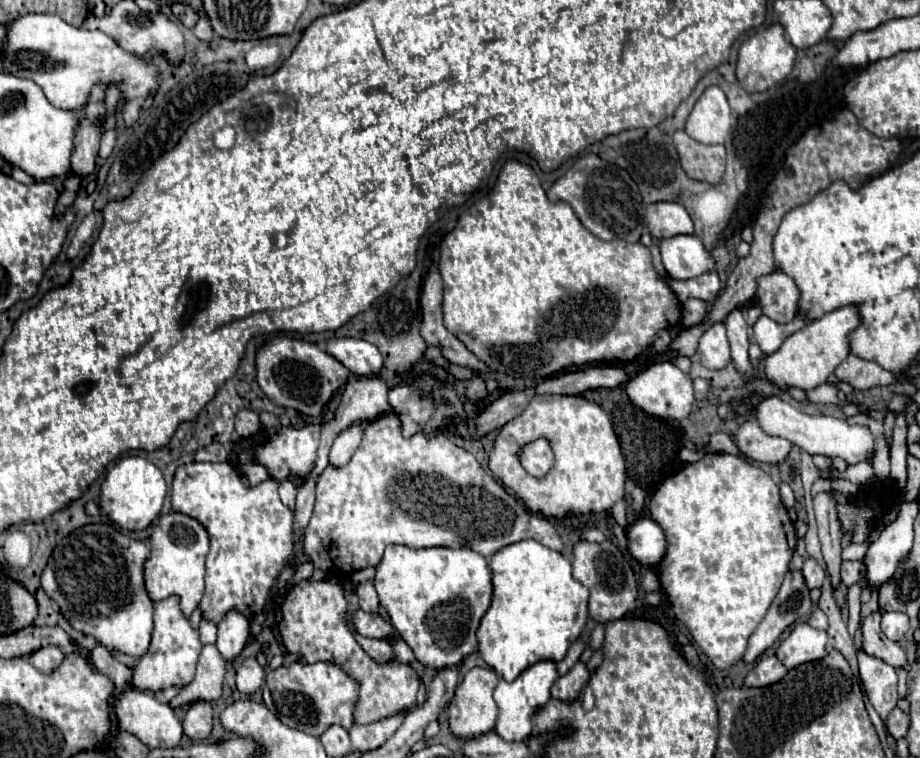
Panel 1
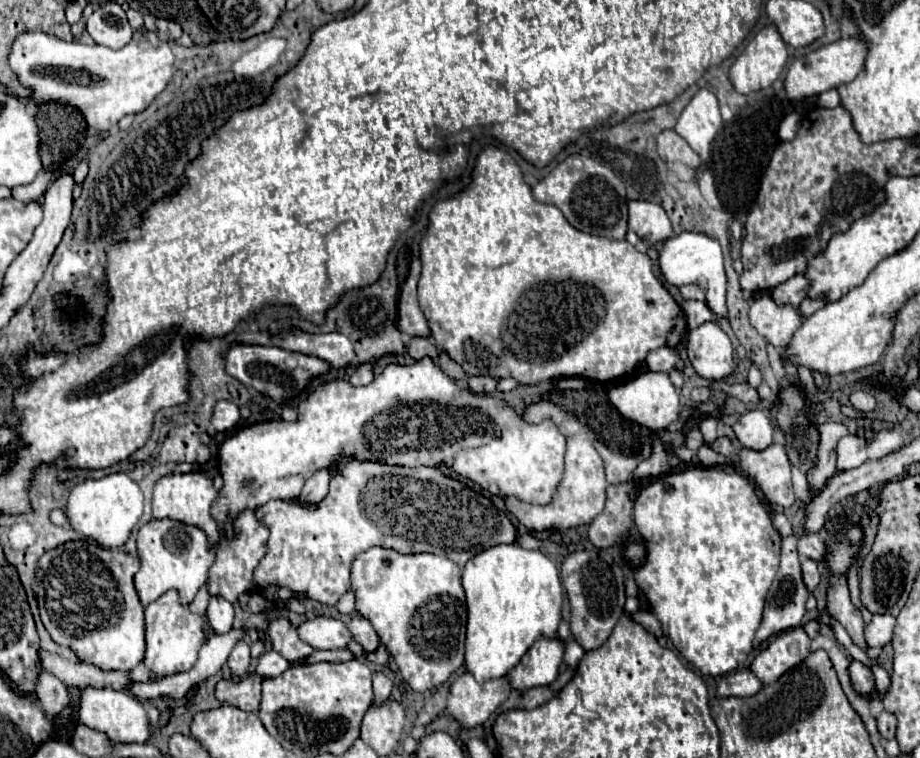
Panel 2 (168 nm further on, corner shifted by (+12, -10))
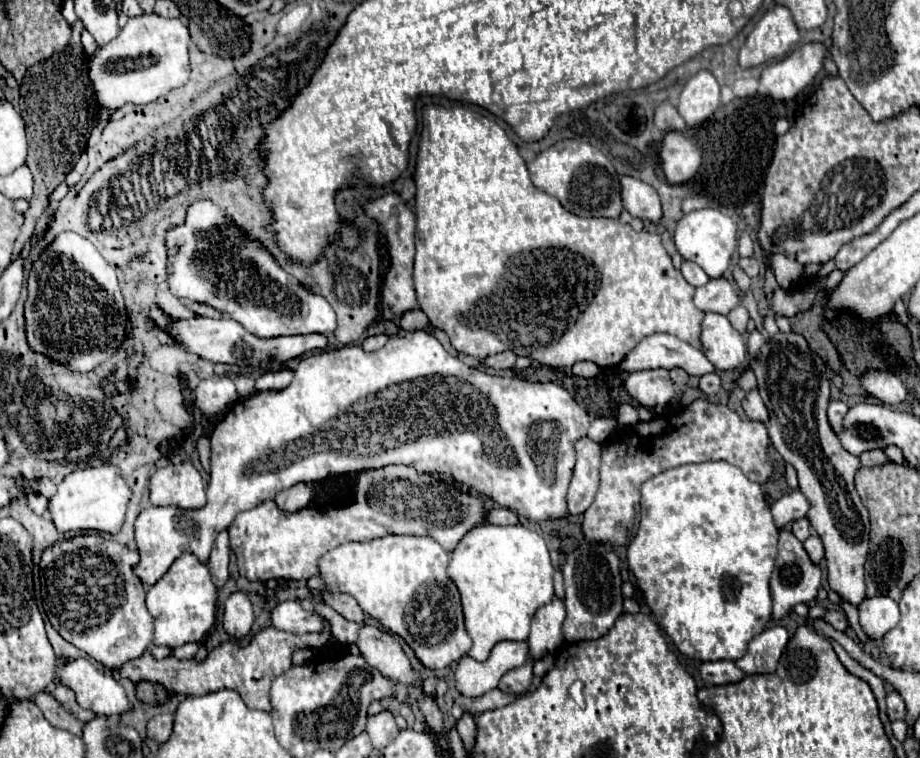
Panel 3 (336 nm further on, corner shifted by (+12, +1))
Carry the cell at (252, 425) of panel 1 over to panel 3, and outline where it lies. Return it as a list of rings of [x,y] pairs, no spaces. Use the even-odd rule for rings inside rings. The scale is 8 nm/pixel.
[[[215,376],[209,380],[201,380],[199,386],[195,388],[195,406],[207,414],[215,416],[217,412],[225,410],[237,400],[237,390],[235,384],[229,376]]]

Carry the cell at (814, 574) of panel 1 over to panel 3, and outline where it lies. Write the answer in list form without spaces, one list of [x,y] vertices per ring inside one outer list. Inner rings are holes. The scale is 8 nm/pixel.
[[[817,534],[809,536],[809,538],[803,542],[803,546],[805,546],[805,550],[807,550],[809,558],[811,558],[815,564],[819,564],[819,562],[823,560],[825,550],[823,550],[823,542],[819,540],[819,536],[817,536]]]

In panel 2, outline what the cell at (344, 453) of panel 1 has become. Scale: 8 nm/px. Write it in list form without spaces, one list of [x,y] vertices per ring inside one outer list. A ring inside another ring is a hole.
[[[323,469],[323,471],[317,471],[315,475],[311,475],[311,479],[307,479],[303,491],[301,491],[301,497],[299,501],[303,503],[319,503],[325,495],[327,495],[327,487],[329,487],[329,469]]]

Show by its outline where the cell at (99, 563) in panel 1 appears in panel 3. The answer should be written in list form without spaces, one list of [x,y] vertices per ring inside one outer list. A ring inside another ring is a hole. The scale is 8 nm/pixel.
[[[93,532],[93,534],[87,534],[87,536],[75,536],[75,538],[71,538],[71,540],[61,540],[61,542],[53,544],[51,548],[47,548],[47,550],[43,552],[41,564],[39,564],[39,566],[41,566],[43,610],[45,610],[47,618],[49,618],[49,622],[53,624],[53,628],[55,628],[67,642],[71,642],[71,644],[77,646],[79,650],[85,650],[91,658],[95,658],[101,666],[105,666],[105,668],[109,668],[109,670],[117,670],[117,668],[121,668],[125,662],[143,656],[143,652],[147,650],[149,642],[153,642],[153,618],[151,618],[151,614],[149,614],[149,610],[147,610],[147,606],[145,606],[145,590],[143,590],[141,580],[139,580],[139,578],[135,576],[135,572],[133,572],[133,566],[135,566],[135,562],[137,562],[135,556],[137,556],[137,552],[131,552],[131,550],[127,550],[125,546],[121,546],[121,544],[117,544],[117,542],[109,540],[109,538],[103,538],[103,536],[99,536],[97,532]]]

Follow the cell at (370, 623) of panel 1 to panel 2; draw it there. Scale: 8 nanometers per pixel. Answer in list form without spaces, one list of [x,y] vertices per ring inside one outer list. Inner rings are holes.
[[[317,617],[299,625],[299,637],[315,649],[347,649],[353,639],[351,631],[341,619]]]

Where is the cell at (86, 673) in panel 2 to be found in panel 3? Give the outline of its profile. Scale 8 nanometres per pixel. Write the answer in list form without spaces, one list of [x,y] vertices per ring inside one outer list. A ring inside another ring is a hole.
[[[325,620],[325,624],[327,624],[327,628],[323,632],[301,634],[301,636],[281,632],[281,630],[275,630],[275,628],[269,626],[269,628],[259,630],[247,644],[239,644],[239,642],[219,644],[217,648],[213,648],[209,652],[209,656],[203,662],[175,660],[171,656],[167,656],[163,660],[157,660],[151,652],[145,652],[141,658],[123,664],[119,668],[119,674],[129,678],[135,684],[141,682],[141,680],[149,680],[149,682],[161,684],[167,692],[173,690],[175,694],[185,694],[185,696],[187,694],[189,696],[201,696],[201,694],[215,692],[219,688],[231,688],[231,690],[237,690],[243,696],[243,702],[249,708],[257,708],[257,710],[263,710],[263,712],[271,714],[271,700],[269,700],[271,680],[275,680],[275,676],[279,676],[281,672],[287,672],[291,668],[291,664],[293,664],[291,658],[297,650],[321,648],[333,638],[327,620]]]

